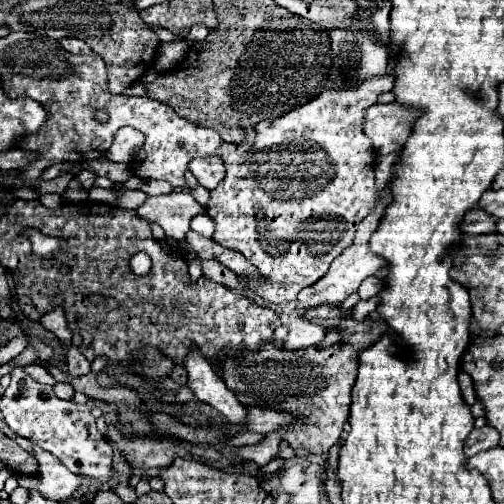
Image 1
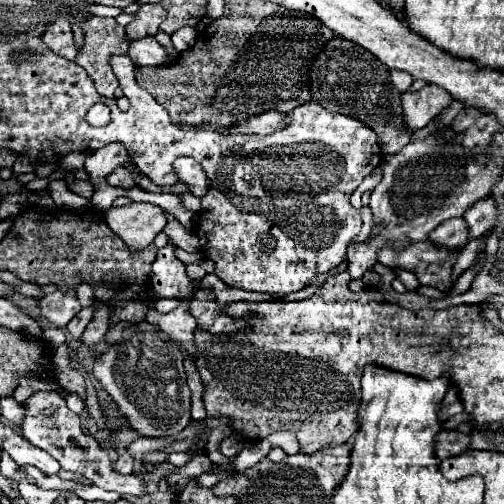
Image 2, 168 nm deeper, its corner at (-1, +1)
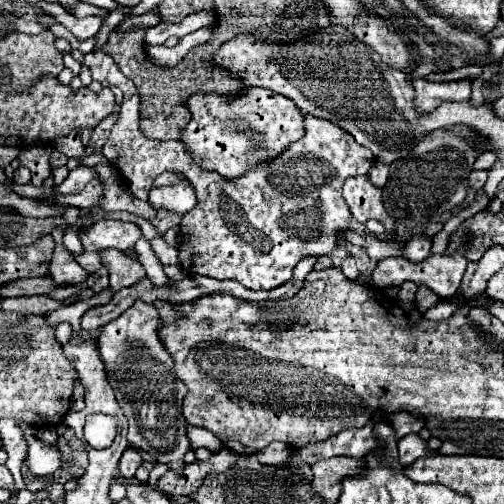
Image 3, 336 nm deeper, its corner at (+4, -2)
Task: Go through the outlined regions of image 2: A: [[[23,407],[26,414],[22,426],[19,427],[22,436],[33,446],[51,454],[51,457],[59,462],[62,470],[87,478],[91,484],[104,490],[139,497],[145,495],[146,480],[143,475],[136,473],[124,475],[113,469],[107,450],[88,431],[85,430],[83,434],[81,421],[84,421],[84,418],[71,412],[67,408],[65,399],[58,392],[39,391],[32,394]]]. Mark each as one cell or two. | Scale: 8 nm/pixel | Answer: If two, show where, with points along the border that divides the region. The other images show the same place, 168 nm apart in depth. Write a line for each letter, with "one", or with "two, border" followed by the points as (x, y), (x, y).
A: one

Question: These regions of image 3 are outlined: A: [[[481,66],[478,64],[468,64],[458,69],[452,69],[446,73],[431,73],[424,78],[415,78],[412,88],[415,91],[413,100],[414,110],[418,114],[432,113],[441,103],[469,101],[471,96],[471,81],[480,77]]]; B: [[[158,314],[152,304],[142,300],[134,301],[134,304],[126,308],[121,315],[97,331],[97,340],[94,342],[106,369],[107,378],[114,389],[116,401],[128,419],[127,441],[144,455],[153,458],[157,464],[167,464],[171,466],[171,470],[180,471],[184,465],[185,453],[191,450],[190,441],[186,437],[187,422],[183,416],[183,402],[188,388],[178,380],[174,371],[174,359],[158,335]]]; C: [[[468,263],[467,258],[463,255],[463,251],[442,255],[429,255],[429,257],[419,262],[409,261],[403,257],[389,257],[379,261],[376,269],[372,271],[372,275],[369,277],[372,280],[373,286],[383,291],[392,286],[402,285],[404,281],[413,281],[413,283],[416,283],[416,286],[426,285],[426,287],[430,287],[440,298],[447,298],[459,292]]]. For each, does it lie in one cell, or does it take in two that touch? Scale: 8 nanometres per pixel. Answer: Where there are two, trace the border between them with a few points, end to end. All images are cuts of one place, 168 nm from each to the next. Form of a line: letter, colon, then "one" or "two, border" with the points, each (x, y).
A: two, border (424, 78), (433, 82), (448, 82), (460, 79), (471, 80)
B: one
C: one

